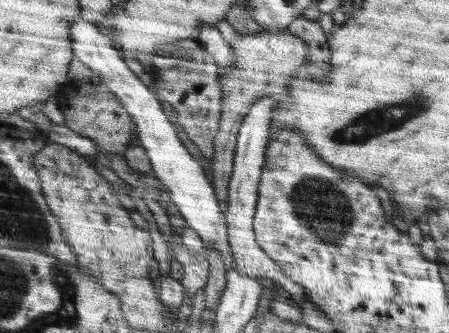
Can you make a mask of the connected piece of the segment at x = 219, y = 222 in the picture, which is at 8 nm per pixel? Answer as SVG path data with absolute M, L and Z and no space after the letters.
M76 18L72 22L72 38L74 38L76 56L98 73L105 89L115 92L128 112L132 114L140 132L141 142L144 148L148 149L153 162L154 172L169 188L172 200L181 208L189 226L199 233L204 247L214 248L220 253L226 270L232 270L235 267L235 260L228 245L225 215L219 209L214 187L206 178L197 156L190 154L176 126L170 122L162 100L130 70L122 54L116 50L112 38L100 32L96 23L84 18Z

